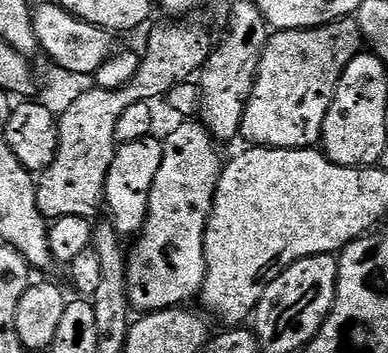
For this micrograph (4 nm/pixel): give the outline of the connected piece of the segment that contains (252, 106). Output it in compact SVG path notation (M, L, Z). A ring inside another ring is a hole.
M355 19L331 21L318 29L285 29L268 36L255 86L243 112L242 140L268 149L309 149L320 144L325 115L345 67L364 44Z

